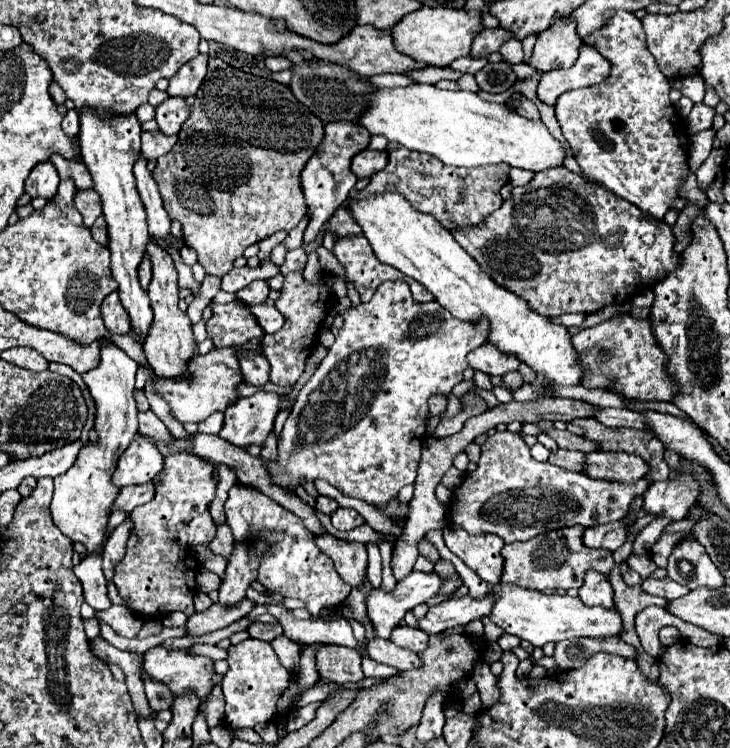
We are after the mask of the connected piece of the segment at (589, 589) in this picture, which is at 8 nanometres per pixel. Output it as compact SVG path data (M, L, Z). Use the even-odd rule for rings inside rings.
M589 570L585 576L583 586L579 588L579 598L587 606L613 606L613 588L609 584L609 578L601 574L599 570Z

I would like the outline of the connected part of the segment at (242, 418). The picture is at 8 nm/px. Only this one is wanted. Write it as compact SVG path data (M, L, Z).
M257 392L249 398L239 398L227 408L219 436L239 448L247 448L251 444L261 446L273 428L279 400L281 396L271 392Z

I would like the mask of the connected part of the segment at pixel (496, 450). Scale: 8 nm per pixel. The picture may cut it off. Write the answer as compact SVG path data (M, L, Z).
M509 430L495 432L487 438L487 442L481 446L481 466L477 466L475 472L469 472L463 480L463 484L453 490L453 498L449 502L449 516L451 522L465 528L471 534L497 534L507 544L529 540L537 534L551 532L557 528L567 526L597 526L597 524L609 524L623 520L631 504L637 496L643 496L649 488L649 480L641 478L635 484L623 484L623 482L611 482L611 480L595 480L589 478L583 472L569 472L559 466L553 466L549 462L537 462L529 454L529 446L523 442L521 434L513 434Z

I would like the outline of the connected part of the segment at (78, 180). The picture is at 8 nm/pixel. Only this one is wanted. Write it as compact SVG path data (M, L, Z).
M53 154L51 156L53 166L57 168L61 178L73 178L75 186L79 190L89 190L93 188L93 178L87 170L87 166L83 162L75 162L75 160L65 160L61 154Z

